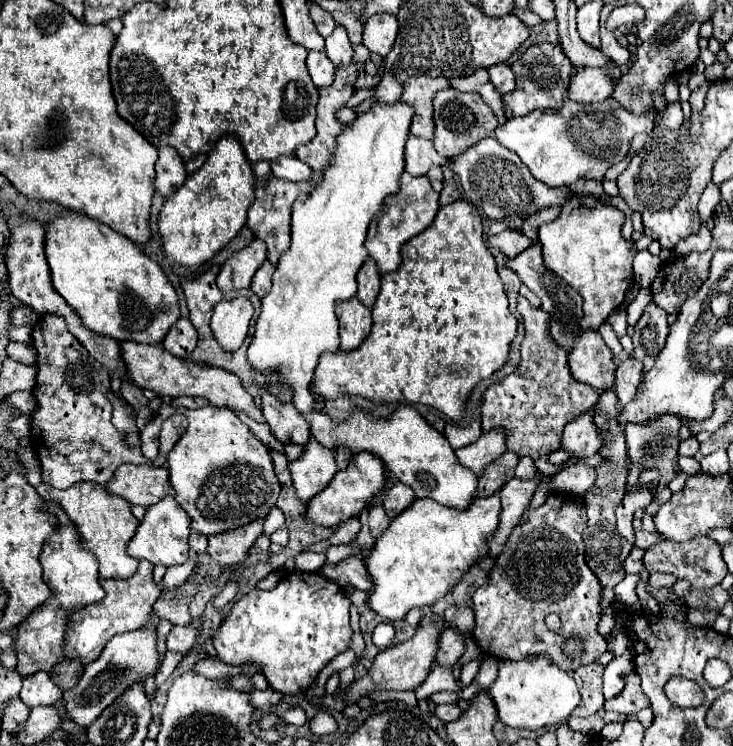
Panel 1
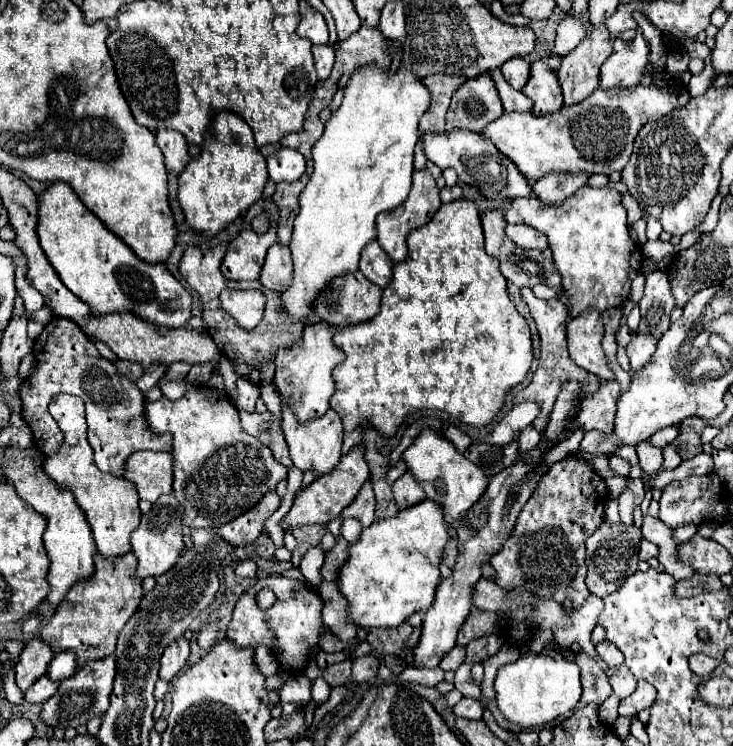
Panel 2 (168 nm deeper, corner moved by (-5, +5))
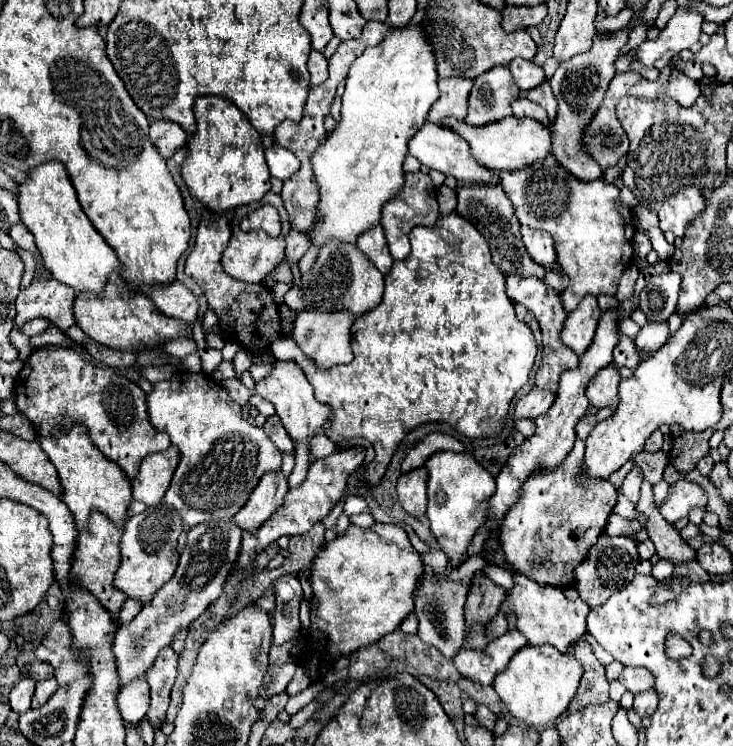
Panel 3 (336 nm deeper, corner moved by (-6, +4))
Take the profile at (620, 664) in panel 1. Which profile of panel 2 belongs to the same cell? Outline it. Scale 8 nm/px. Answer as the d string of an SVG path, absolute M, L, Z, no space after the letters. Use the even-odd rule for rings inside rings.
M624 665L610 667L606 675L610 679L614 695L618 695L620 699L626 699L628 695L632 695L636 691L636 677L628 671L628 667L624 667Z

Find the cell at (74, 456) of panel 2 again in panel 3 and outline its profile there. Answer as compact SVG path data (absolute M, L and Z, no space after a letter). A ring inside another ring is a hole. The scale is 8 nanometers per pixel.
M75 424L67 434L61 434L59 438L47 438L39 440L41 448L49 456L51 464L57 468L61 486L63 486L63 502L73 512L77 530L87 530L87 520L91 514L91 508L105 514L113 524L123 528L127 524L127 508L131 502L131 480L125 478L121 468L107 460L89 440L87 430L83 424Z

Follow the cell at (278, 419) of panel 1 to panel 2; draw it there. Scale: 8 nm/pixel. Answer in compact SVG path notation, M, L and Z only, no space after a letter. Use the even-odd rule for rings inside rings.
M324 321L310 323L304 327L302 339L292 345L284 345L276 355L276 375L274 385L280 395L284 395L300 421L320 417L330 409L330 397L334 393L332 369L344 361L344 351L334 343L334 325Z

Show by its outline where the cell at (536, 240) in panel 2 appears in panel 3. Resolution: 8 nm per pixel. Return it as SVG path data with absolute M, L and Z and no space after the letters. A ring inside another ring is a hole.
M521 226L521 236L523 236L523 244L529 252L529 256L545 266L545 268L557 268L557 256L555 256L555 248L553 248L553 238L549 236L549 232L543 230L533 230L529 226Z

